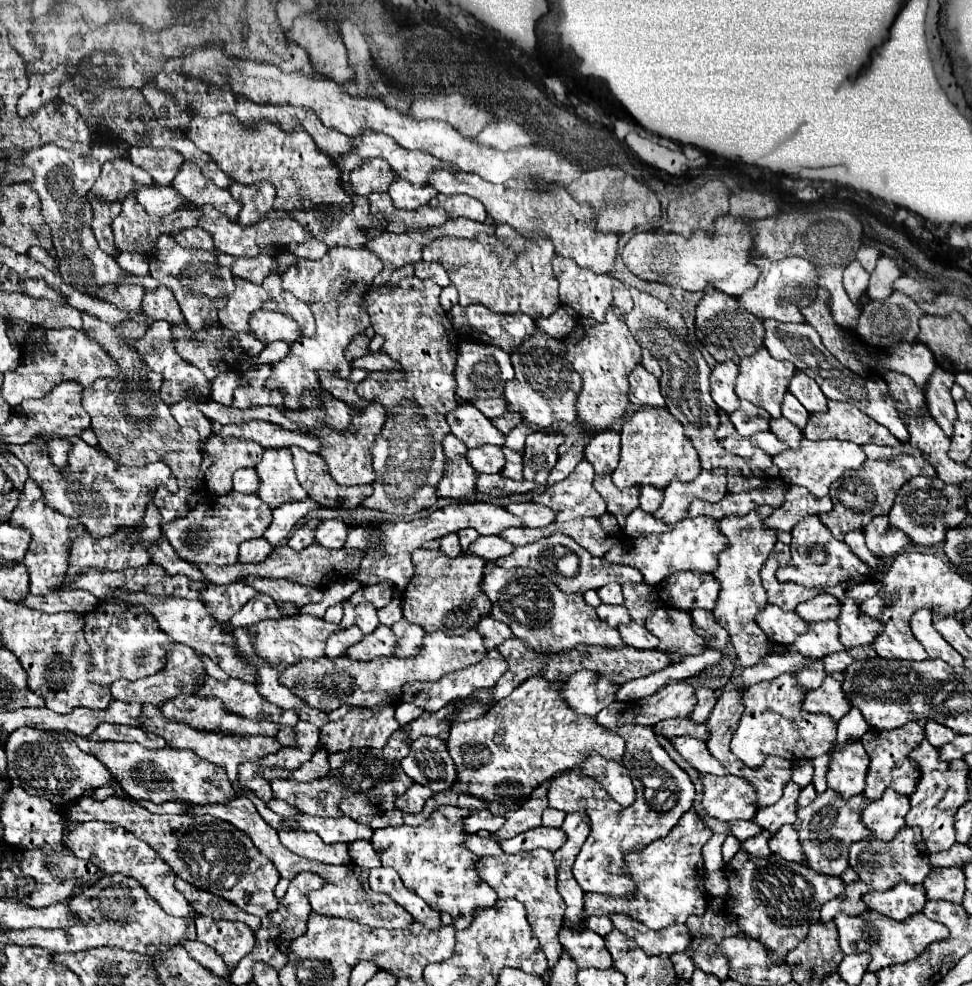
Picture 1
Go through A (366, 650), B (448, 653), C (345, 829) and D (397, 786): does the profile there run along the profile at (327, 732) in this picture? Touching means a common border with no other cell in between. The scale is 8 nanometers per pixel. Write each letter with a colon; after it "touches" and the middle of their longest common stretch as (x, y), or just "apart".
A: apart
B: touches (361, 707)
C: apart
D: touches (365, 749)

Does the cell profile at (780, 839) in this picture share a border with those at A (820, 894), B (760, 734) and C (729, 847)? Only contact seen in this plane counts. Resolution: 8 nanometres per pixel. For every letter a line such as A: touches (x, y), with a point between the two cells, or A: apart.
A: touches (789, 860)
B: apart
C: apart

